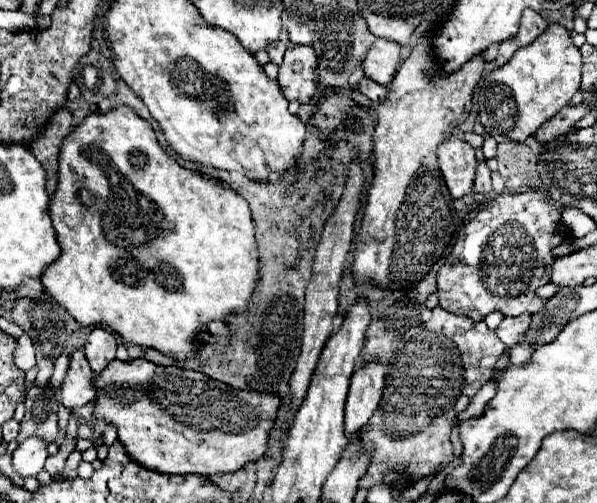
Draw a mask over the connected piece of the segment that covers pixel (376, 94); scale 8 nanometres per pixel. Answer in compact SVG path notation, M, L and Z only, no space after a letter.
M362 78L362 80L360 80L358 90L360 90L364 96L368 96L370 100L374 100L374 102L382 102L382 100L388 98L388 88L378 86L376 82L372 82L372 80L368 80L368 78Z

